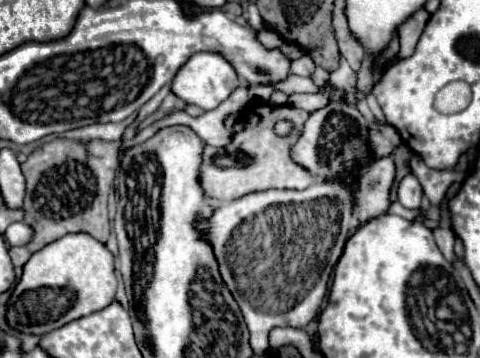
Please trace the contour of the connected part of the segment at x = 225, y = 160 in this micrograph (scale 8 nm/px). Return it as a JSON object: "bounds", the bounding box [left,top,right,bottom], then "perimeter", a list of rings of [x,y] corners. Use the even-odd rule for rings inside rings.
{"bounds":[201,106,313,204],"perimeter":[[[249,106],[245,110],[245,128],[237,132],[229,146],[225,148],[213,148],[205,146],[205,158],[201,164],[201,186],[205,186],[205,192],[209,198],[217,204],[237,200],[241,196],[247,196],[251,192],[261,190],[305,190],[313,184],[313,178],[301,170],[295,162],[289,158],[289,146],[297,140],[297,134],[301,126],[305,124],[307,112],[293,108],[293,106]],[[279,120],[291,120],[295,124],[293,132],[287,136],[275,134],[275,124]]]}

